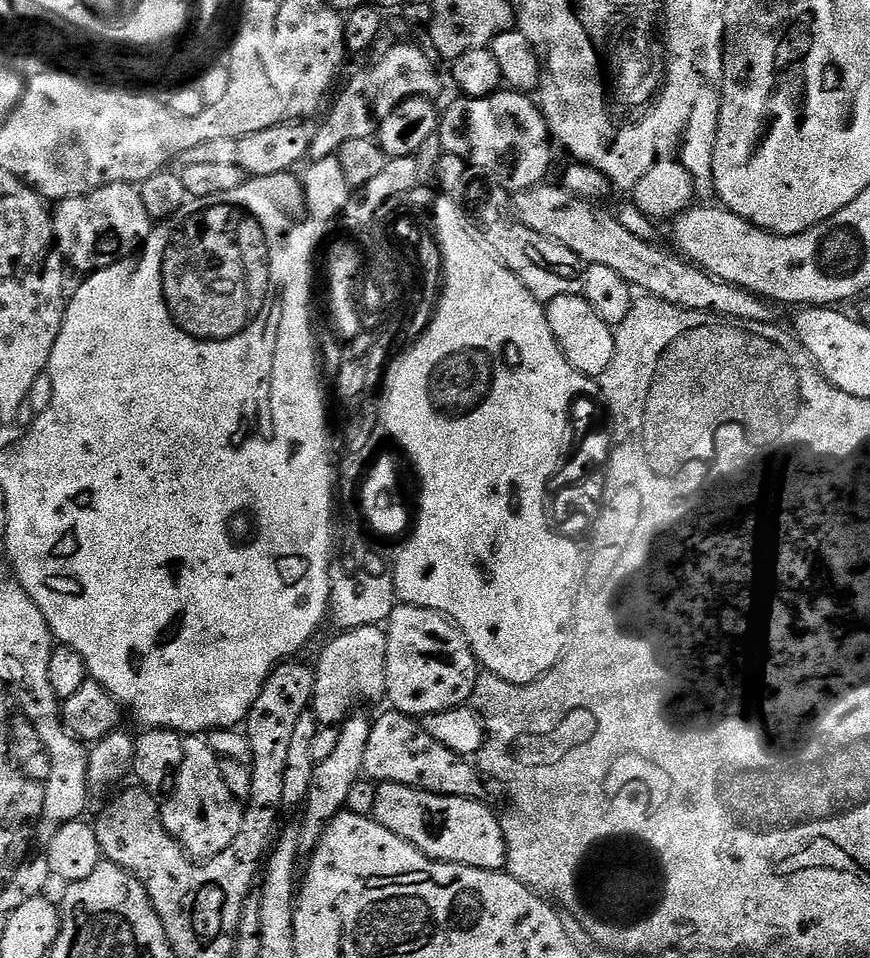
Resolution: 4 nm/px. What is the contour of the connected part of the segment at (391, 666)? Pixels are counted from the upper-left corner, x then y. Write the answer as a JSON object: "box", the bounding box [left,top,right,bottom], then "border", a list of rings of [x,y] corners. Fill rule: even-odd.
{"box":[384,603,478,718],"border":[[[401,603],[400,608],[393,607],[386,621],[386,631],[388,634],[388,645],[386,646],[386,682],[384,683],[384,691],[386,700],[389,700],[391,707],[397,712],[405,712],[406,715],[413,718],[422,718],[429,712],[440,712],[442,709],[455,708],[463,705],[466,698],[472,695],[472,685],[478,675],[478,661],[472,648],[468,644],[468,639],[460,633],[459,628],[441,612],[435,612],[429,608],[419,608],[413,604]]]}

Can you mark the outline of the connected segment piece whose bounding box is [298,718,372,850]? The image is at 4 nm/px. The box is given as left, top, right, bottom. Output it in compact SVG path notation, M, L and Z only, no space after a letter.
M349 718L343 721L342 727L339 729L338 746L334 746L334 750L331 751L328 758L317 763L312 774L312 785L306 801L308 813L304 816L304 829L301 827L298 832L301 849L315 848L321 832L324 831L324 825L347 805L344 803L347 802L348 795L351 794L352 787L356 784L356 779L361 779L364 771L366 742L370 742L371 729L371 723L367 719L364 721Z

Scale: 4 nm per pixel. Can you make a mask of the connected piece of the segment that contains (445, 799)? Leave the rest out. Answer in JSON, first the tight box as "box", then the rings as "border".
{"box":[371,783,508,871],"border":[[[381,783],[380,788],[376,792],[376,797],[372,800],[371,815],[382,826],[386,826],[386,830],[390,830],[394,834],[401,836],[406,842],[410,842],[422,854],[426,854],[431,860],[445,860],[448,864],[469,864],[475,868],[485,868],[486,870],[501,871],[508,862],[508,847],[506,846],[506,838],[504,837],[504,825],[499,815],[495,816],[486,805],[483,804],[483,799],[473,798],[471,796],[443,796],[437,792],[423,792],[421,788],[411,788],[410,786],[402,786],[401,784],[386,784]]]}

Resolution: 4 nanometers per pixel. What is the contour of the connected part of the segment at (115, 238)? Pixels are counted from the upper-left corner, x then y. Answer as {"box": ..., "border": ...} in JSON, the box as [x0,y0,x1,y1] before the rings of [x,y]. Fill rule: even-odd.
{"box":[52,184,154,274],"border":[[[107,184],[87,195],[70,196],[59,201],[52,212],[52,225],[56,235],[56,246],[61,257],[77,272],[88,274],[93,269],[107,268],[109,264],[114,264],[121,258],[131,257],[152,233],[154,221],[150,218],[150,214],[146,214],[146,205],[142,203],[137,185]]]}

